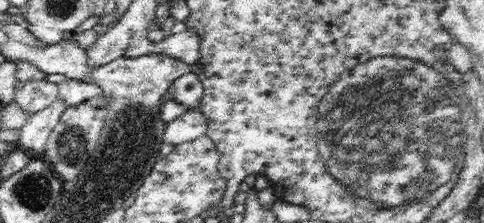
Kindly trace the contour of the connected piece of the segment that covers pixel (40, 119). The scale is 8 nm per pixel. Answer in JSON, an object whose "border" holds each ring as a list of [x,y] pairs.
{"border":[[[60,96],[46,109],[30,115],[26,123],[20,128],[20,136],[17,139],[18,145],[35,155],[43,154],[48,136],[59,124],[62,114],[68,108],[69,105],[66,100]]]}

